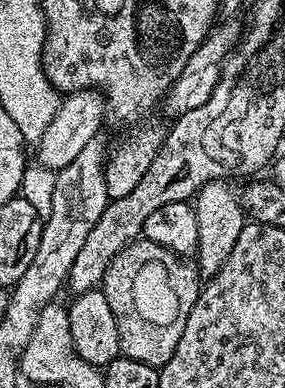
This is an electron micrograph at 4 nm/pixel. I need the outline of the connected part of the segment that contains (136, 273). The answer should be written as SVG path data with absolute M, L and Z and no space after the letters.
M140 237L109 261L101 290L109 309L113 309L113 321L117 321L120 356L161 369L185 333L189 309L193 309L201 290L201 276L194 262Z

